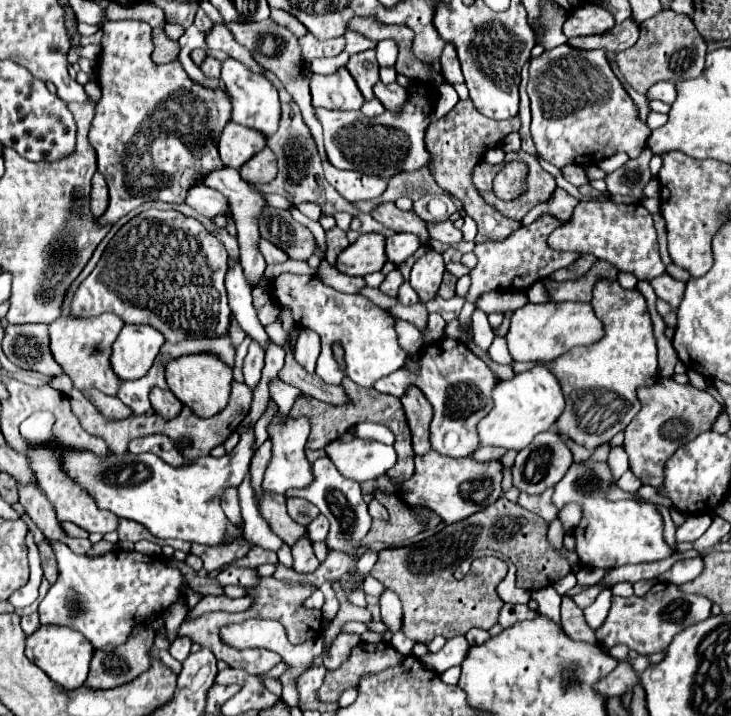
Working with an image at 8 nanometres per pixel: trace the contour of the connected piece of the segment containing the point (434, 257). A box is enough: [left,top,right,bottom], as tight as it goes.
[409,248,445,304]

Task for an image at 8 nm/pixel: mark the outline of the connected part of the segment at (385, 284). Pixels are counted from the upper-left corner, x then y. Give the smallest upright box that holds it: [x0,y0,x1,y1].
[379,268,405,298]

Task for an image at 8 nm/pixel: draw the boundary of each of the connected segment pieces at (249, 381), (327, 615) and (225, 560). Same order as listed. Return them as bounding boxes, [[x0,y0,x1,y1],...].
[[243,340,265,390],[321,596,339,621],[191,542,251,574]]

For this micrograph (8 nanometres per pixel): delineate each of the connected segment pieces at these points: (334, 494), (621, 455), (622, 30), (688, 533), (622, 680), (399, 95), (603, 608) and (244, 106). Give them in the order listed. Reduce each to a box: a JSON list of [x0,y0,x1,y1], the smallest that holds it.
[[287,458,371,556],[609,446,629,478],[569,18,639,50],[675,514,711,542],[595,662,639,696],[373,82,409,114],[583,589,611,631],[219,58,281,136]]

